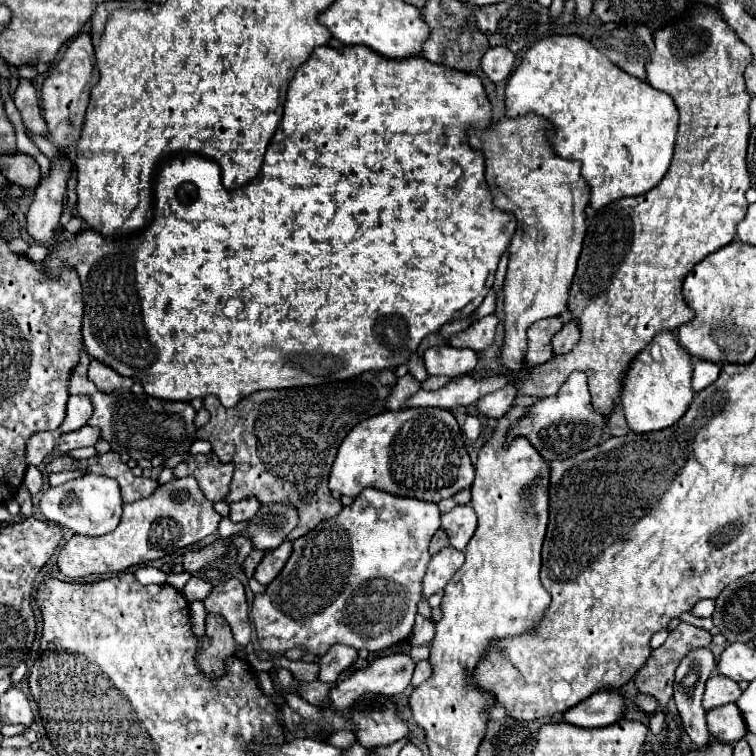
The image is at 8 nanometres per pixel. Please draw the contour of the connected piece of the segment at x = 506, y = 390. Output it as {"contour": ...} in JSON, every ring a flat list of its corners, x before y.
{"contour":[[510,381,506,387,502,387,502,389,494,391,494,393,484,395,484,397,478,401,480,413,482,413,484,417,492,417,492,419,504,417,504,415,510,411,514,399,516,399,514,385,516,385,516,381]]}

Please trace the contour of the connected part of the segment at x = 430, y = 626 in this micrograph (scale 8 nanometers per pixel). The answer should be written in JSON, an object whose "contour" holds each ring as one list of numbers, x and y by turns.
{"contour":[[416,615,416,625,408,637,410,645,430,645,434,639,434,623,430,619,424,619,422,615]]}

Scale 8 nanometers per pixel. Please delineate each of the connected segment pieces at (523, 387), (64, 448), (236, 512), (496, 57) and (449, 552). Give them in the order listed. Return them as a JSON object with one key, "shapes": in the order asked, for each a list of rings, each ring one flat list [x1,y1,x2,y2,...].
{"shapes":[[[696,5,686,19,690,23,672,23,660,29,660,33,654,33,656,49,652,61,648,61,648,83,668,93,680,113,672,165,664,179,648,193,618,199,594,215,586,231,568,299,568,313,578,323,580,341,568,355,554,357,552,363,532,369,518,385,518,395,556,395,572,371,582,371,588,377,594,411,608,419,620,399,622,383,634,357,650,345,658,333,674,331,694,319,692,309,688,309,682,299,682,283,688,271,736,237,736,225,744,219,748,209,744,193,750,189,746,169,750,93,744,85,744,71,752,57,750,49,724,25,724,19,712,7]],[[84,425,82,429,64,433,64,435,60,437,56,449,52,451,52,457,64,455,64,453,68,453,68,451,72,451,72,449,78,449,78,447,94,447,96,441,100,441,100,429,90,427,90,425]],[[248,497,248,499,242,499,242,501,236,501,236,503,230,503,230,521,234,523,242,523,246,521,248,517,252,517,252,513,256,513,256,509,260,507,258,499,256,497]],[[492,47,484,53,482,63,480,63,482,71,486,73,486,77,490,81,504,81,508,79,508,75,512,73,514,67,514,53,510,53,504,47]],[[446,547,436,555,432,555,422,583,422,595,430,597,432,593,442,591,446,583,452,579,452,575,458,571,458,567,462,567,462,563,464,563,464,553,452,547]]]}

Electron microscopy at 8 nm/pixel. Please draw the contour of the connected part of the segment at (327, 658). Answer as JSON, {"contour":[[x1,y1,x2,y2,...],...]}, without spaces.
{"contour":[[334,645,324,657,320,657,318,665,318,681,322,683,336,683,342,671,346,671,358,657,358,651,346,645]]}

